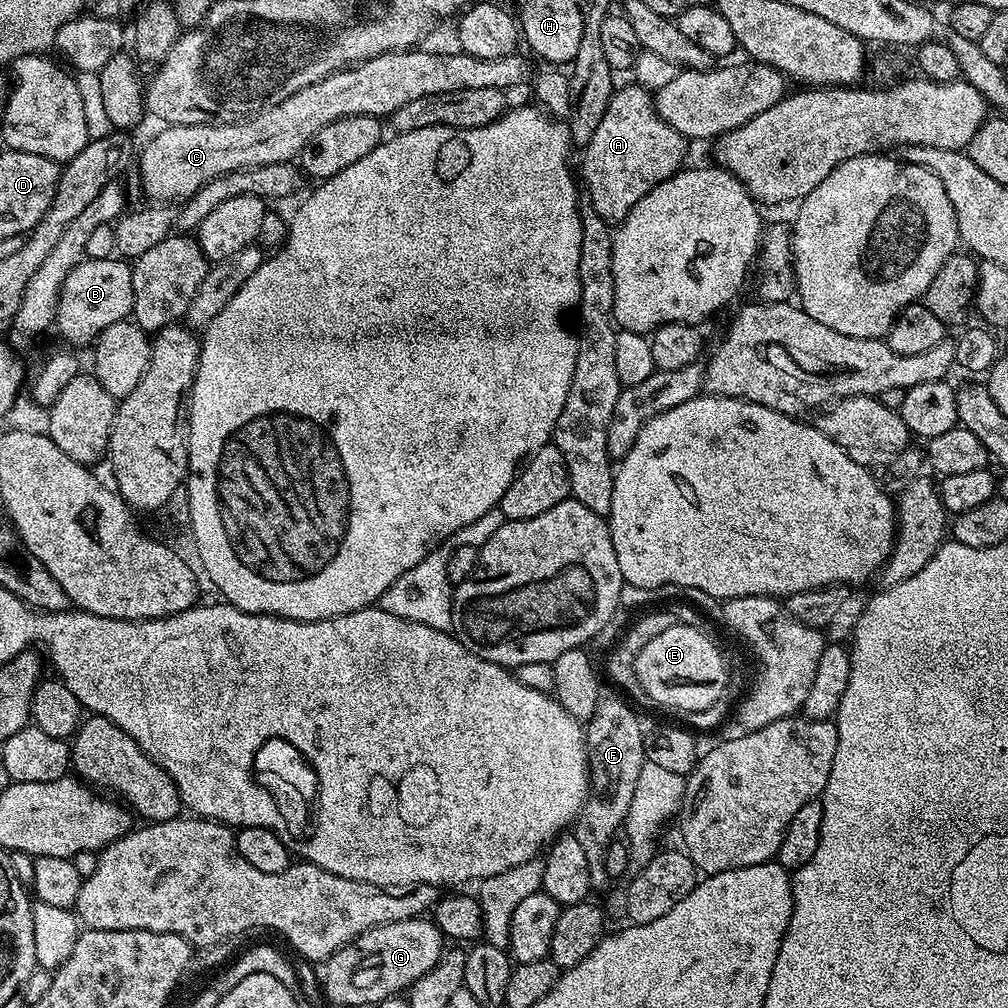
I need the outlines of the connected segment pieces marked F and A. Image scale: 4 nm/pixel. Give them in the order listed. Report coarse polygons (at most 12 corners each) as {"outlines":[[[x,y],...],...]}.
{"outlines":[[[605,695],[586,724],[590,791],[574,835],[596,890],[645,763],[645,729]],[[647,88],[613,91],[580,164],[618,226],[685,167],[689,141]]]}

